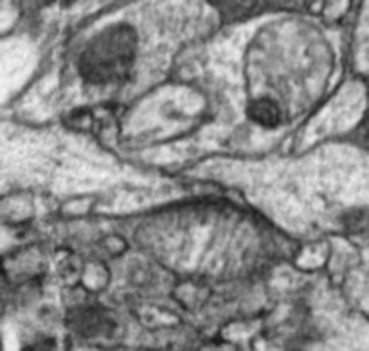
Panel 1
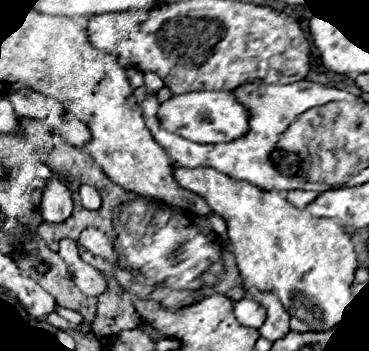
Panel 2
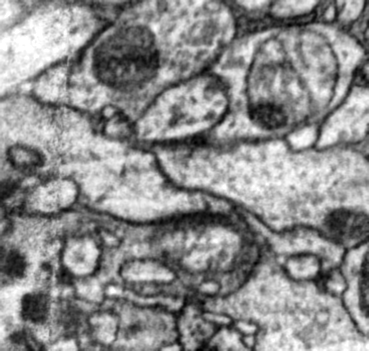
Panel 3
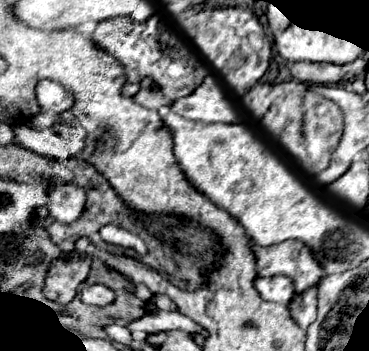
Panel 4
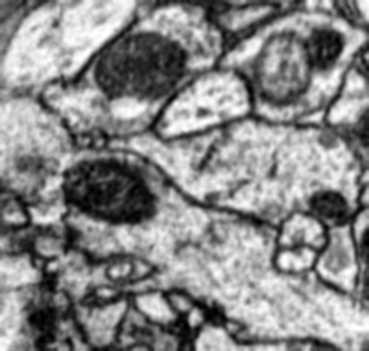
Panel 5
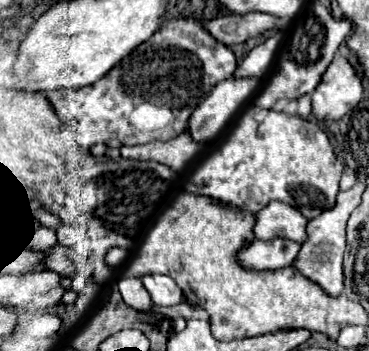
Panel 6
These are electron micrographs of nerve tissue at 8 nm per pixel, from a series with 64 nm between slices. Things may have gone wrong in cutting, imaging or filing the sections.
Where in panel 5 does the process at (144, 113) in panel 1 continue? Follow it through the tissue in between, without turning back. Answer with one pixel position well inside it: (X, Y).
(218, 97)

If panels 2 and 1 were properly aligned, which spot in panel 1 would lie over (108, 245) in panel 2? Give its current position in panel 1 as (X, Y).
(159, 269)

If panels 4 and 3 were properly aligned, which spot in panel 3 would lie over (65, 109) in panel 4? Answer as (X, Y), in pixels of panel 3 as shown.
(40, 166)

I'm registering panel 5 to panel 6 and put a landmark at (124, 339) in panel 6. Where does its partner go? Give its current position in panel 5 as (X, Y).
(133, 349)

